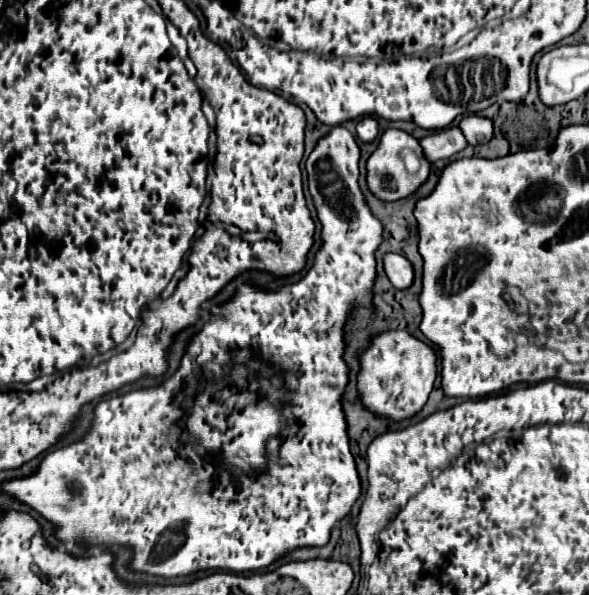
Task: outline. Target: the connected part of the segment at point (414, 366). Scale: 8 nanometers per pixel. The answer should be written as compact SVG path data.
M384 331L372 343L372 347L362 355L362 369L358 375L358 391L362 403L394 421L406 419L420 411L434 389L436 381L436 349L416 339L406 331Z

